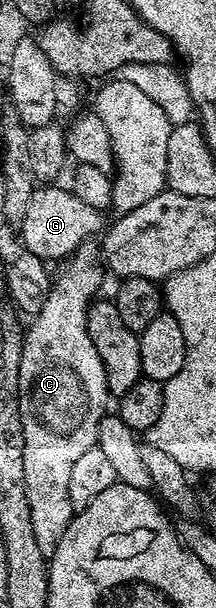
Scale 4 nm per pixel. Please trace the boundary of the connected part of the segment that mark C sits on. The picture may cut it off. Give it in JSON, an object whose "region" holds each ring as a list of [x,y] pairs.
{"region":[[[84,242],[79,245],[69,256],[66,257],[65,265],[58,273],[54,273],[51,281],[51,289],[47,291],[45,302],[41,306],[39,313],[30,321],[31,324],[21,336],[21,362],[19,363],[19,413],[21,414],[21,430],[23,431],[23,461],[25,462],[25,494],[29,504],[29,518],[33,524],[33,535],[37,538],[37,546],[41,546],[41,550],[45,554],[51,553],[57,546],[57,542],[61,538],[61,534],[65,534],[65,530],[69,526],[73,515],[73,509],[69,502],[69,473],[73,470],[73,462],[77,462],[77,458],[81,458],[81,454],[85,454],[85,450],[96,447],[98,438],[98,424],[108,411],[107,400],[109,401],[109,393],[107,391],[107,383],[105,382],[105,368],[101,366],[101,358],[97,358],[97,348],[93,346],[93,338],[89,338],[87,333],[87,310],[91,307],[96,299],[99,287],[103,284],[103,276],[105,277],[105,268],[101,263],[101,252],[98,247],[94,248],[94,243]]]}

